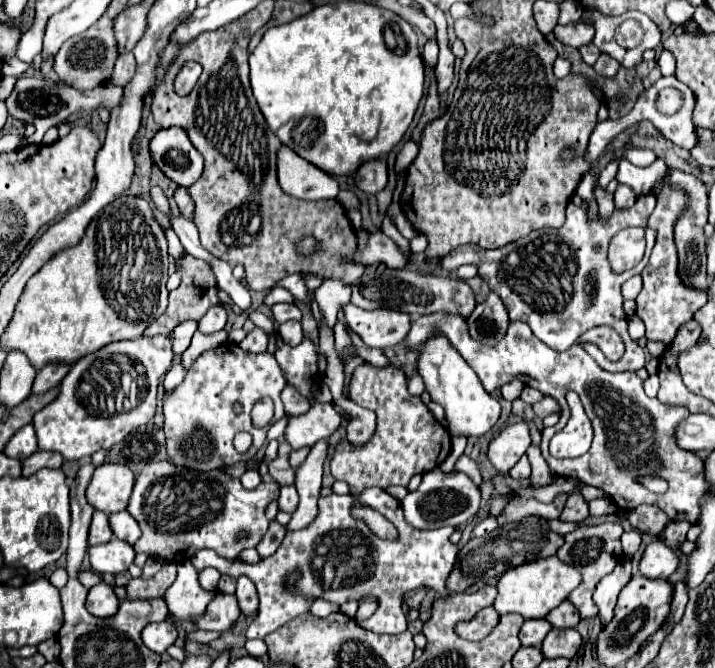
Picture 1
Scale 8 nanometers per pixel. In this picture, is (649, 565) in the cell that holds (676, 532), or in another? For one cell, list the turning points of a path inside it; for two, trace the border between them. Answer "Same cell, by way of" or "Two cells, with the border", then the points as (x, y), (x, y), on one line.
Two cells, with the border (661, 538), (663, 542), (665, 542), (673, 550), (673, 552), (677, 554), (679, 560)

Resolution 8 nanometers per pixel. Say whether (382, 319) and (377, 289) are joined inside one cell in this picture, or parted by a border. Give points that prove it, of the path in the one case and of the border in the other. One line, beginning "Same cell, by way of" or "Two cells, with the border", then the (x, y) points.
Two cells, with the border (351, 303), (364, 308), (364, 310), (385, 308), (395, 310), (396, 312), (403, 312), (404, 314), (409, 314), (412, 320)

